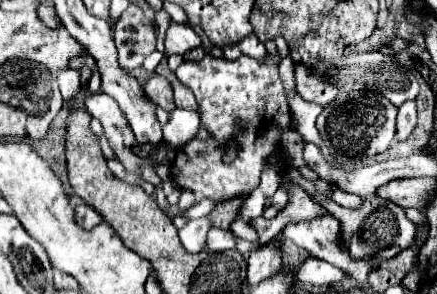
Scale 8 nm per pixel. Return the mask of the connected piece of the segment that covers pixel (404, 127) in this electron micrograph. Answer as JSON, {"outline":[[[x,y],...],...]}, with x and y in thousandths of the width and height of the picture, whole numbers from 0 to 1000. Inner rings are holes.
{"outline":[[[929,344],[915,371],[911,371],[911,452],[906,473],[929,473],[943,439],[952,432],[952,350],[947,344]]]}

